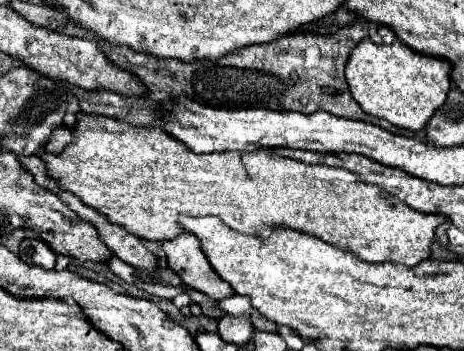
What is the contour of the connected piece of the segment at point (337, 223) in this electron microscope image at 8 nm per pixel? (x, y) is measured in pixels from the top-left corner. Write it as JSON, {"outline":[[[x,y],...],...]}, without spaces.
{"outline":[[[86,113],[78,115],[78,123],[72,131],[76,141],[70,143],[62,155],[42,155],[50,177],[58,179],[64,191],[72,191],[86,205],[104,213],[112,223],[118,223],[132,235],[148,241],[168,241],[184,233],[178,215],[218,215],[230,229],[240,233],[258,233],[268,237],[276,229],[292,229],[318,237],[332,247],[356,253],[360,261],[390,261],[412,267],[428,259],[434,231],[442,221],[446,221],[444,215],[412,211],[408,205],[392,199],[392,195],[384,195],[378,187],[356,181],[350,171],[324,165],[306,165],[296,159],[278,157],[272,149],[256,153],[224,151],[198,155],[168,135],[162,127],[134,127],[118,119]]]}

